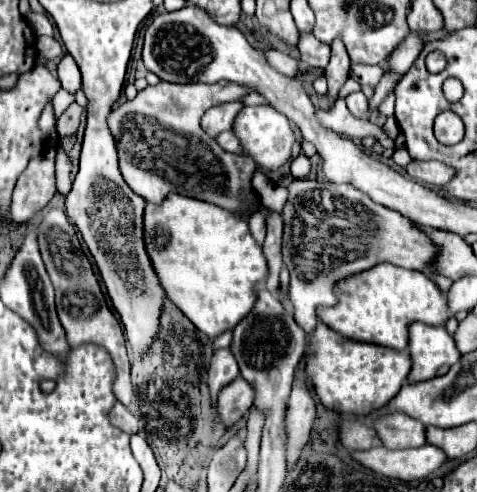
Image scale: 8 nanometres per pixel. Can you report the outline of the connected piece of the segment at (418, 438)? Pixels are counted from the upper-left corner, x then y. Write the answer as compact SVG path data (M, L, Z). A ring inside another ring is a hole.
M385 412L385 416L373 418L373 430L377 436L381 436L381 442L385 448L401 450L401 448L419 448L425 444L425 426L419 420L413 420L411 416L405 416L403 412Z

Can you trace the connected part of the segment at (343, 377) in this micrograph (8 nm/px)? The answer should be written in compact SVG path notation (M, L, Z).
M317 324L313 336L307 336L305 364L315 394L325 408L339 414L359 416L369 416L397 396L411 370L411 358L407 350L389 350L385 346L349 340L325 324Z

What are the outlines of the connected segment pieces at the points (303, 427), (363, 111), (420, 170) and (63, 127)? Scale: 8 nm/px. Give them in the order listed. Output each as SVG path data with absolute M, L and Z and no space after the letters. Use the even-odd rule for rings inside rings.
M295 378L293 382L293 392L289 398L289 408L287 408L287 466L291 468L299 456L301 448L309 442L309 432L313 428L315 420L315 402L309 396L305 384L301 378Z
M355 92L347 96L347 108L355 118L367 118L369 116L369 102L363 92Z
M411 162L407 166L407 174L411 174L413 180L429 184L429 186L443 186L453 178L453 168L441 162Z
M71 104L59 118L57 122L57 134L61 138L69 136L69 134L75 134L77 128L79 128L79 120L81 120L81 114L83 114L83 108L79 104Z

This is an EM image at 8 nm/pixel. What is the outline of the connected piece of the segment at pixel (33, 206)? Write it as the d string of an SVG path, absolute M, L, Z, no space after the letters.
M33 158L13 190L13 220L17 224L31 220L51 202L55 192L55 158Z

